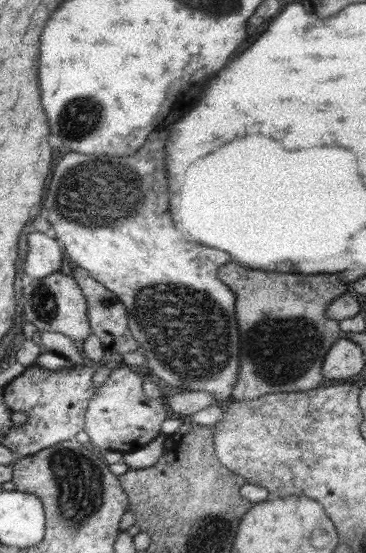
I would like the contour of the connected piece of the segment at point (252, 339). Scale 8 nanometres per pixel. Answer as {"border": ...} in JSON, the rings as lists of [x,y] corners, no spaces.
{"border":[[[234,262],[224,264],[222,272],[218,272],[218,276],[222,276],[222,280],[226,280],[237,295],[236,316],[238,330],[242,332],[240,376],[231,400],[252,400],[278,392],[306,392],[322,386],[325,356],[343,335],[339,321],[328,317],[328,303],[348,292],[348,284],[342,284],[336,273],[307,274],[284,274],[284,282],[280,282],[280,278],[274,278],[272,272],[256,272]]]}

